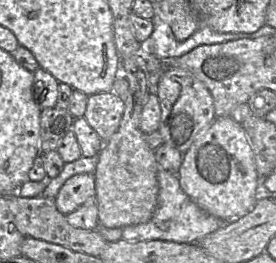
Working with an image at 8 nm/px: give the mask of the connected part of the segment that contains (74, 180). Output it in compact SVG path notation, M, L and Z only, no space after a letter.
M79 174L69 178L55 197L55 204L63 215L72 213L87 202L95 200L93 174Z

